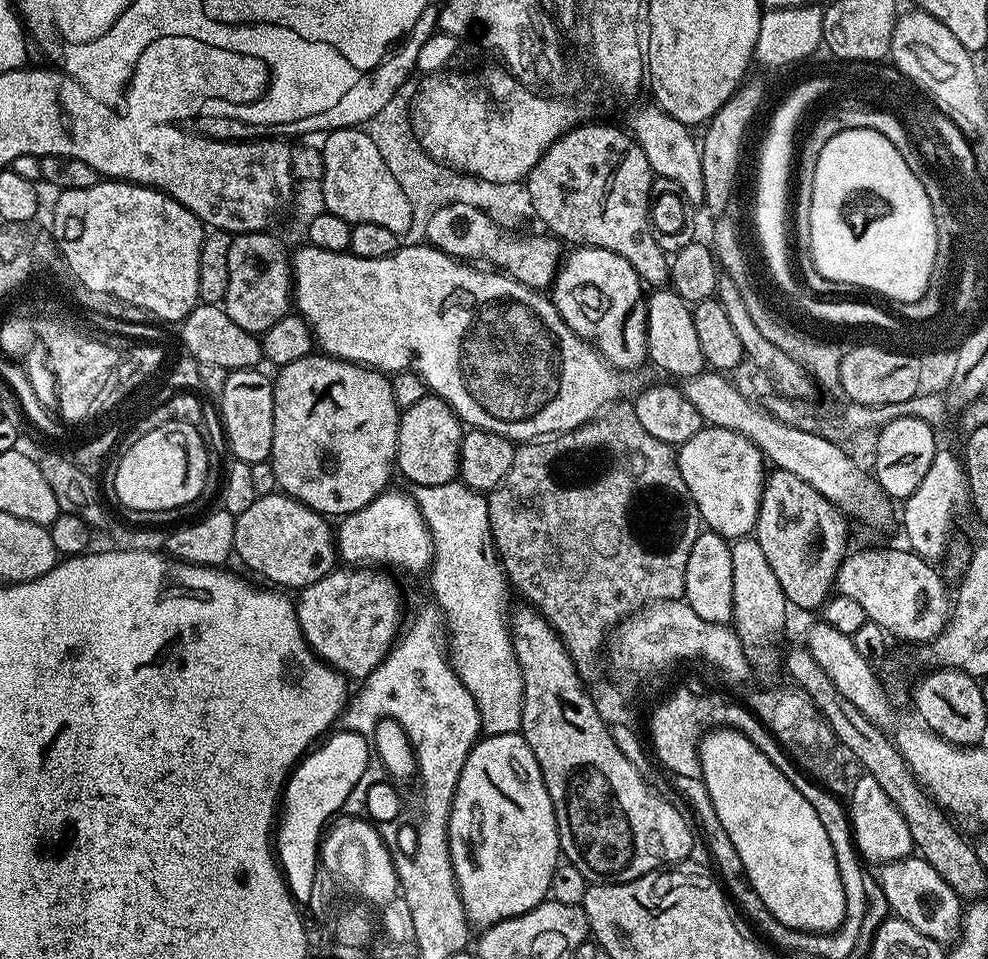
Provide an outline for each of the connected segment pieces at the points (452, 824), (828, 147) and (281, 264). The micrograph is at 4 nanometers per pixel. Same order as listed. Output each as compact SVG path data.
M485 735L470 750L452 799L452 814L448 819L448 849L456 884L460 887L460 897L473 925L497 924L526 914L544 903L550 890L550 878L562 860L560 835L542 770L523 735Z
M845 128L833 131L826 144L815 154L817 156L814 157L813 163L813 198L810 199L810 234L806 237L806 244L812 251L812 264L816 267L817 274L825 276L828 280L833 280L836 284L853 284L856 288L869 288L870 291L877 292L877 297L900 301L902 304L914 303L921 299L930 282L931 272L935 268L938 238L930 200L926 198L926 190L922 186L922 182L918 182L914 170L910 170L910 166L906 166L906 158L902 158L902 154L898 154L898 150L894 150L892 143L886 138L882 138L882 134L865 128Z
M271 231L245 232L237 235L230 246L230 282L224 295L223 309L242 330L263 334L283 316L289 315L290 297L294 292L290 252Z

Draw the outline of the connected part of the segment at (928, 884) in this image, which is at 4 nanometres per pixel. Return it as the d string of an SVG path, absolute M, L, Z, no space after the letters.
M921 856L891 860L880 869L880 886L885 900L899 919L910 922L920 933L941 942L959 931L962 898Z

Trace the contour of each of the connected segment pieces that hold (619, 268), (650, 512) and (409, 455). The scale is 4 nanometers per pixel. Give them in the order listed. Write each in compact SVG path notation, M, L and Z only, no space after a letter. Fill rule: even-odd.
M591 246L576 247L580 248L574 249L569 256L567 253L563 257L550 289L560 317L567 322L570 330L574 330L574 334L578 334L584 340L591 342L596 351L613 365L645 363L648 355L647 343L628 344L628 319L631 318L632 311L635 310L636 303L640 300L640 287L642 287L640 275L634 270L634 266L630 266L630 262L626 262L626 258L622 258L610 250Z
M617 403L607 411L589 420L572 432L562 432L551 438L541 438L535 442L524 442L516 448L514 462L506 474L506 478L497 488L493 488L488 496L488 513L490 528L497 552L507 569L506 575L511 587L516 588L541 612L543 619L564 643L565 648L597 648L609 639L608 631L623 616L631 614L635 608L643 604L655 605L657 602L676 602L683 597L686 582L686 562L690 559L690 546L694 546L698 528L692 525L698 513L693 505L692 496L686 490L686 482L682 482L680 470L676 467L673 445L654 438L654 434L646 434L646 426L638 422L638 414L631 403Z
M427 394L400 414L396 439L395 467L420 488L429 488L457 479L460 471L460 444L465 429L456 412L435 394Z

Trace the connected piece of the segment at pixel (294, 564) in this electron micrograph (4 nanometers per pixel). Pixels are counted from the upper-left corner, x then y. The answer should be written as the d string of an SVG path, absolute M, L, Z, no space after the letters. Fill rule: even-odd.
M238 459L231 463L220 488L220 500L223 511L236 517L232 551L237 557L240 555L241 562L293 590L310 586L333 571L332 563L338 557L333 525L331 528L320 513L279 490L257 496L250 474L252 465Z

